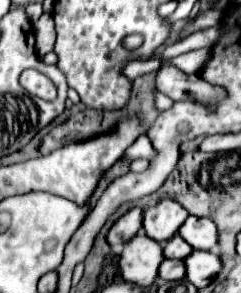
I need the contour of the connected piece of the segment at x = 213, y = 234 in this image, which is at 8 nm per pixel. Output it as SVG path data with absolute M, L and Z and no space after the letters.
M189 216L177 234L195 250L211 250L217 246L217 228L209 218Z

